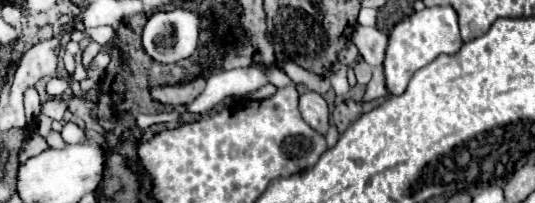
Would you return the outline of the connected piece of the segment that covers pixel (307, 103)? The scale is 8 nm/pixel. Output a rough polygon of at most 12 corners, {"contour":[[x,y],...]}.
{"contour":[[306,90],[298,98],[304,120],[328,132],[330,112],[322,94]]}

